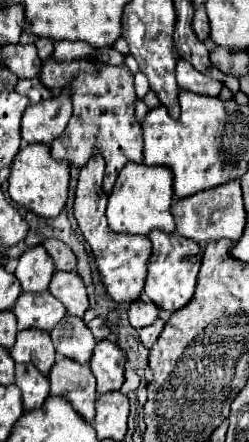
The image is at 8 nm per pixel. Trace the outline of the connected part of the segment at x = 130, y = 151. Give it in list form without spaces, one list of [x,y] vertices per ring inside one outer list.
[[[49,57],[41,69],[41,81],[51,89],[53,97],[61,93],[61,89],[71,83],[71,99],[73,99],[73,115],[67,123],[67,129],[51,143],[53,159],[67,161],[75,167],[85,167],[95,151],[103,151],[103,159],[107,163],[107,173],[103,181],[103,193],[109,195],[119,171],[125,163],[135,161],[143,163],[143,133],[141,125],[135,117],[135,89],[133,89],[133,73],[125,65],[105,65],[101,61],[71,61],[59,63]]]

